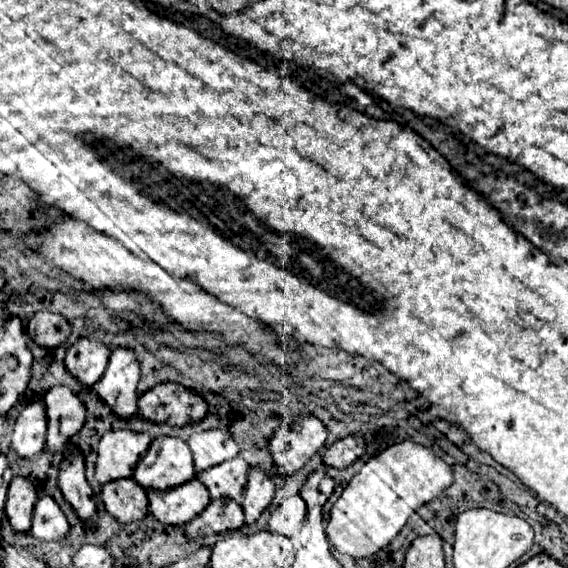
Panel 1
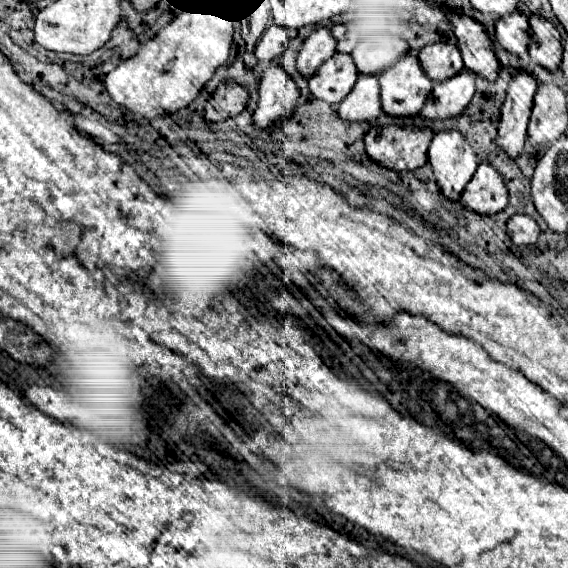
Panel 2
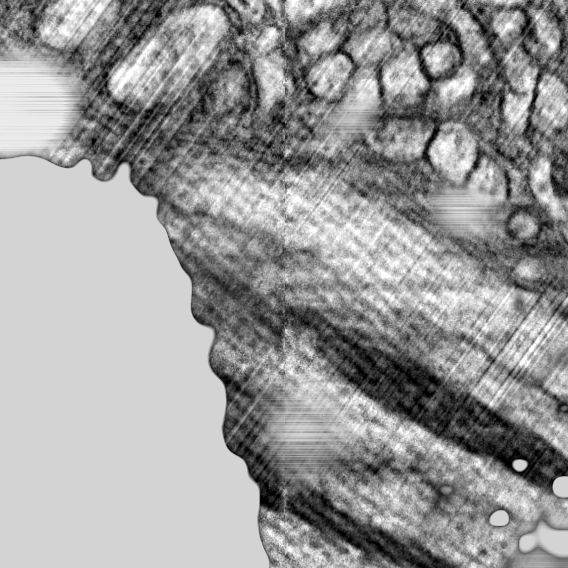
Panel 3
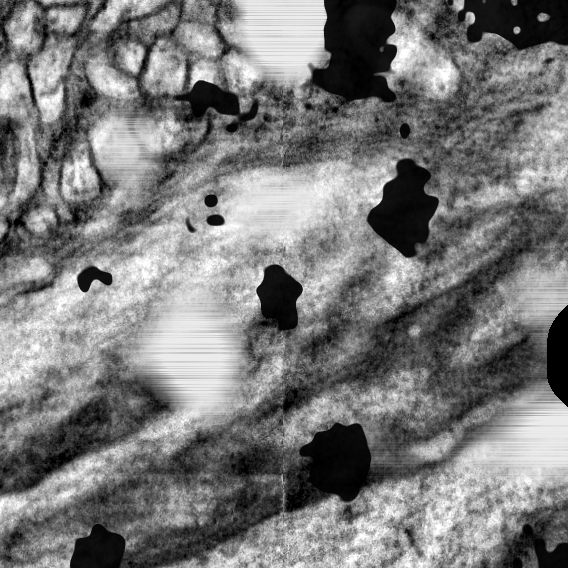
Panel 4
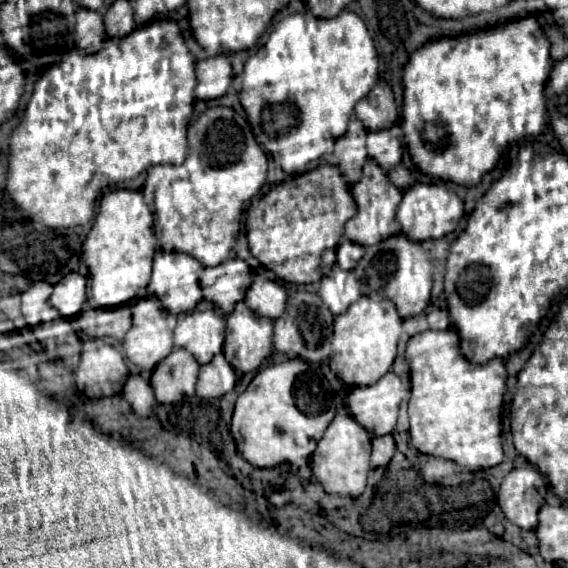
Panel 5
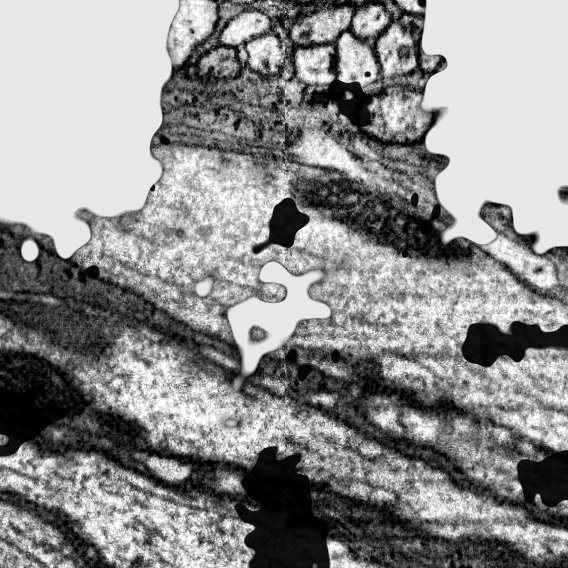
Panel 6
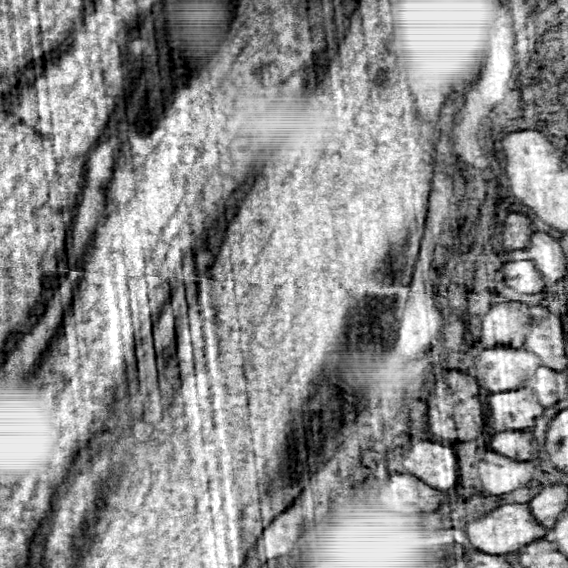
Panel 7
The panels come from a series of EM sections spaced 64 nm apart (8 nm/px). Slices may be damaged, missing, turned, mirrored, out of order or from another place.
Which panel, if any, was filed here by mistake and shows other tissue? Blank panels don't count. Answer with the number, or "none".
5

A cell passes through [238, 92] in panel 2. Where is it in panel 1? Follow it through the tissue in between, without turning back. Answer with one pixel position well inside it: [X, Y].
[340, 454]

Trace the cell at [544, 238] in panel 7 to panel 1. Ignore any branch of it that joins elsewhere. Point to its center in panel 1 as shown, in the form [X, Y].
[287, 519]

